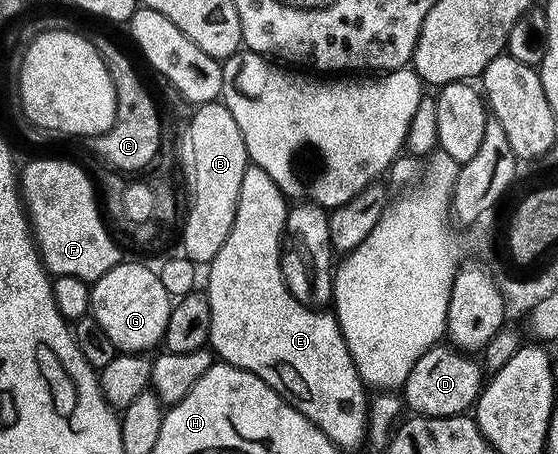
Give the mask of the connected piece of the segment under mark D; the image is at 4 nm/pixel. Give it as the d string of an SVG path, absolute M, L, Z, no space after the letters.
M435 345L418 358L416 365L412 365L400 388L400 398L409 410L411 407L414 415L452 417L467 414L477 404L483 385L483 364L477 358L449 345Z

